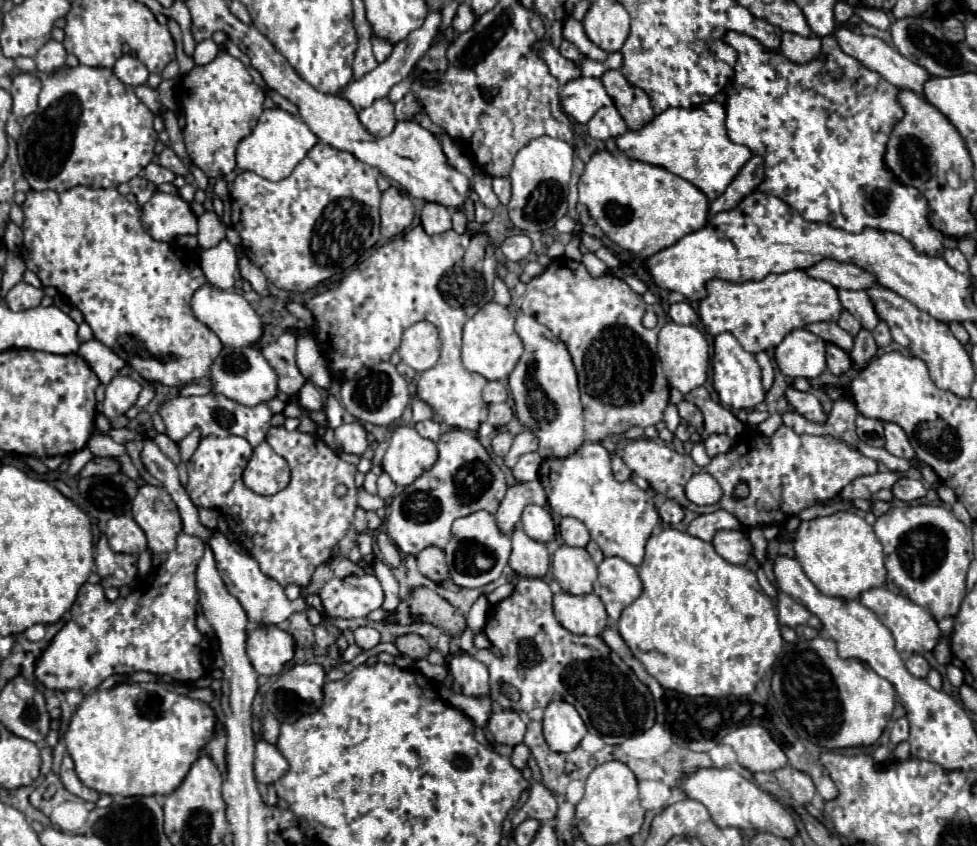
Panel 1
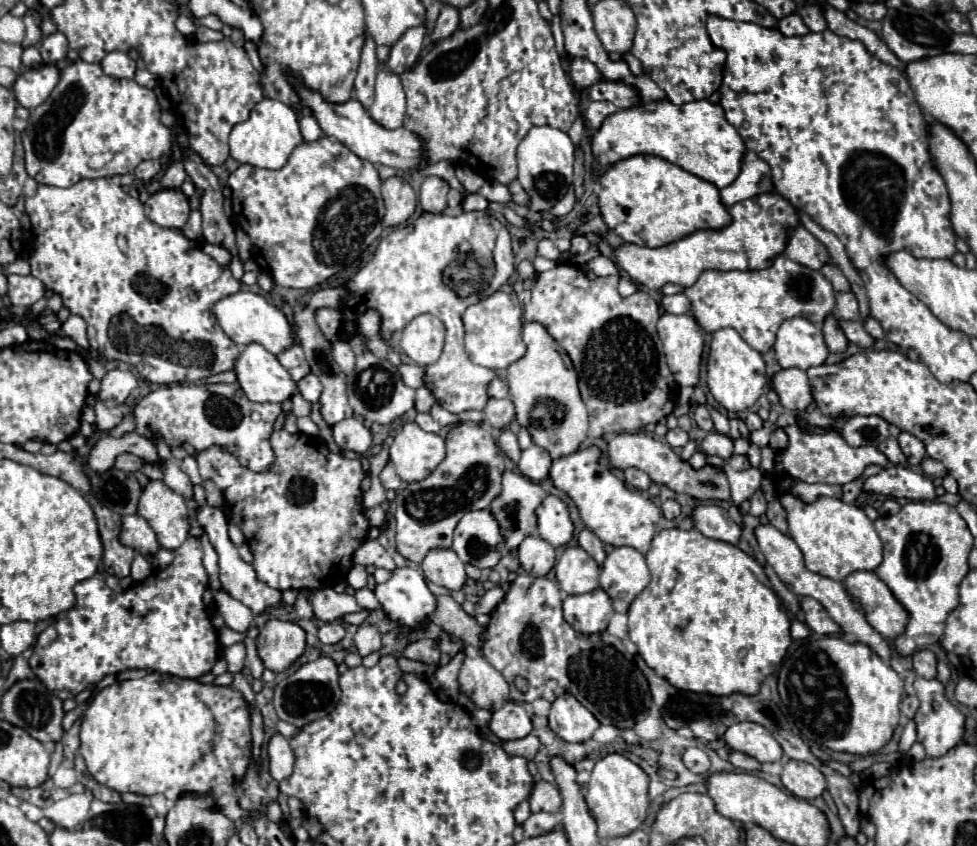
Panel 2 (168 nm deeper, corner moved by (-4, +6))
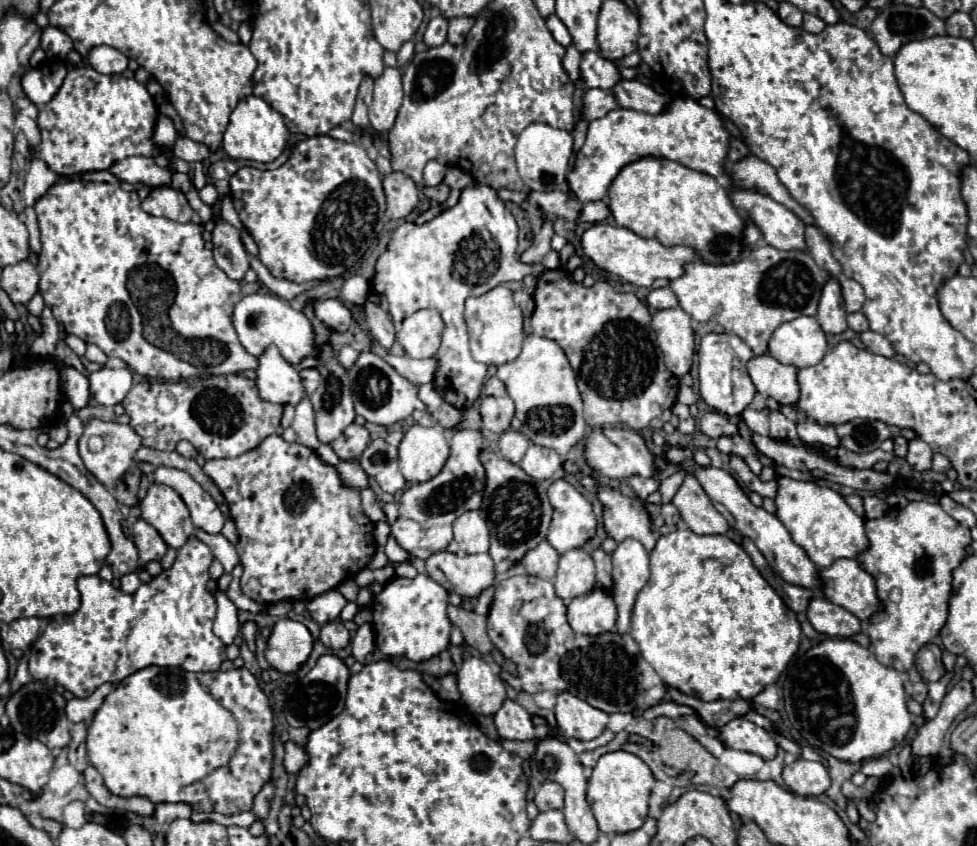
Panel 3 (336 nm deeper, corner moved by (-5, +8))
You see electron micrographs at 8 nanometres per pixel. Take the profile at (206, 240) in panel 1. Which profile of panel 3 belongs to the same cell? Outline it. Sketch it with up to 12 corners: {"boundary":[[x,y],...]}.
{"boundary":[[213,230],[213,258],[231,280],[243,280],[249,254],[239,230]]}

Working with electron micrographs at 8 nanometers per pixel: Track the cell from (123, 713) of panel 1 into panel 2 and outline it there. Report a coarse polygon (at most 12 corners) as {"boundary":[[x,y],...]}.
{"boundary":[[102,688],[80,754],[116,792],[206,796],[246,772],[238,690]]}

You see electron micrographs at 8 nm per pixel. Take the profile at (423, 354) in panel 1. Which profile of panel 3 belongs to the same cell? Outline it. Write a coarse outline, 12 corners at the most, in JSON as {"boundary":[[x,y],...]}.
{"boundary":[[433,310],[403,320],[397,342],[409,358],[433,358],[443,320]]}

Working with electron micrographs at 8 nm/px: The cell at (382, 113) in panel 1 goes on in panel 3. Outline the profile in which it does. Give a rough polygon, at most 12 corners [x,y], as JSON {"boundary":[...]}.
{"boundary":[[399,68],[375,80],[369,122],[387,134],[403,102]]}

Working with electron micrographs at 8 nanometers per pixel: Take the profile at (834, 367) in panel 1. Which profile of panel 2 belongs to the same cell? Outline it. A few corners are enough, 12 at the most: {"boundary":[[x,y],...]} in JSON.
{"boundary":[[830,314],[822,326],[826,346],[832,354],[844,352],[848,340]]}

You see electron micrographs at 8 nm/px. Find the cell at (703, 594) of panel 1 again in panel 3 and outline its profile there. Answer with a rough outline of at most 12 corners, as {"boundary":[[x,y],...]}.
{"boundary":[[657,540],[631,636],[667,686],[751,700],[795,612],[739,544]]}

